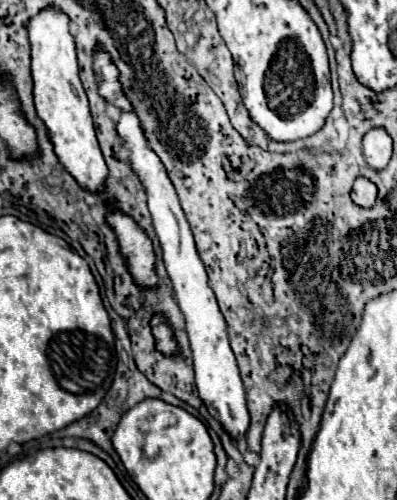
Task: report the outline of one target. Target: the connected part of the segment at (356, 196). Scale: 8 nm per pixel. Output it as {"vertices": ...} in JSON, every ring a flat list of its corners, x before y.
{"vertices":[[358,177,350,195,352,195,352,201,354,201,356,205,360,205,360,207,364,207,364,209,372,209,374,201,376,201,376,193,378,193,378,189,376,189,374,183,370,183,370,181,364,179,364,177]]}

